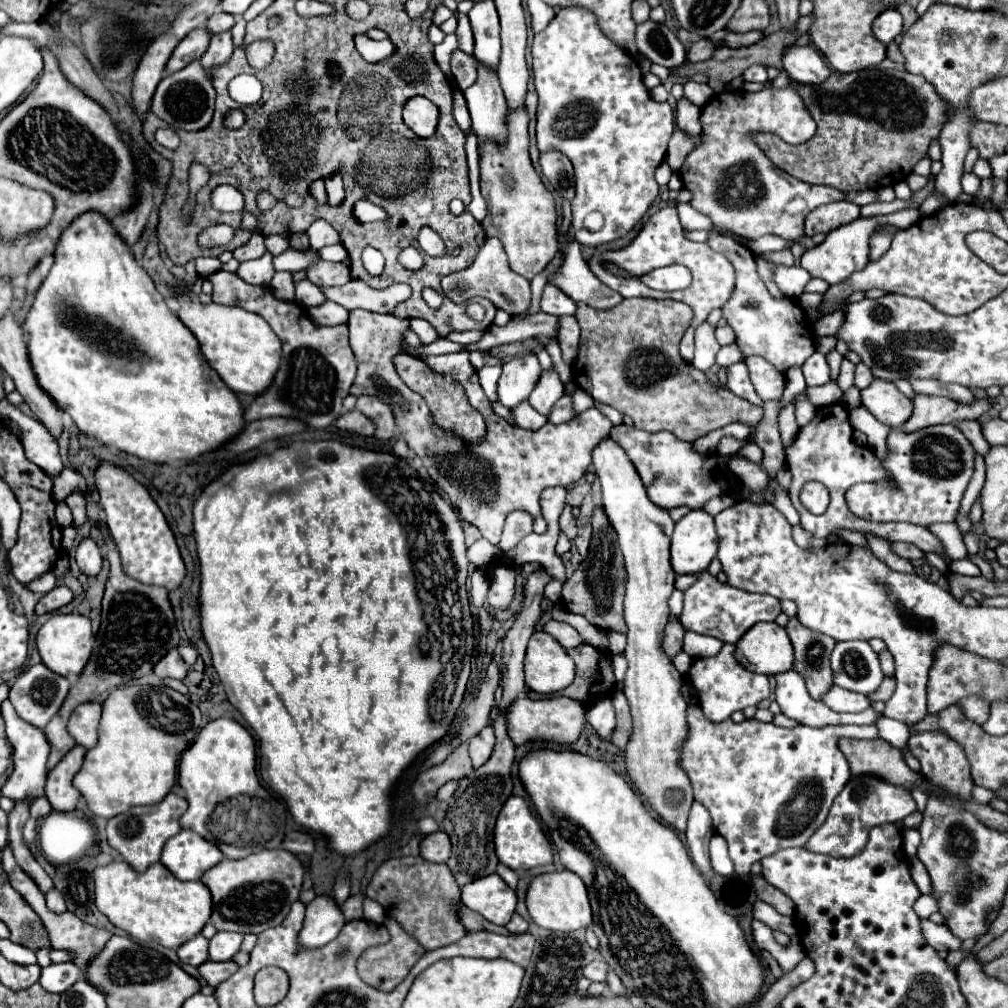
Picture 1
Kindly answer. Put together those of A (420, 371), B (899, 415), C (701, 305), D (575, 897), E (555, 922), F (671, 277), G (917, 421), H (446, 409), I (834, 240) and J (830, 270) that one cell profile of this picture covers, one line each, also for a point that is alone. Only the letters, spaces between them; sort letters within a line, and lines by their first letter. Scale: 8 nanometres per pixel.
A H
B
C
D E
F
G
I J

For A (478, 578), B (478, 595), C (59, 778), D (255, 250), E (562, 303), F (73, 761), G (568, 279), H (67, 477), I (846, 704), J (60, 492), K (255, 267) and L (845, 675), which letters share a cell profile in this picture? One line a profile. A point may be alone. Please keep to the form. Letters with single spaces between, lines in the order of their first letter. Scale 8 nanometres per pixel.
A B
C F
D
E
G
H J
I
K
L

